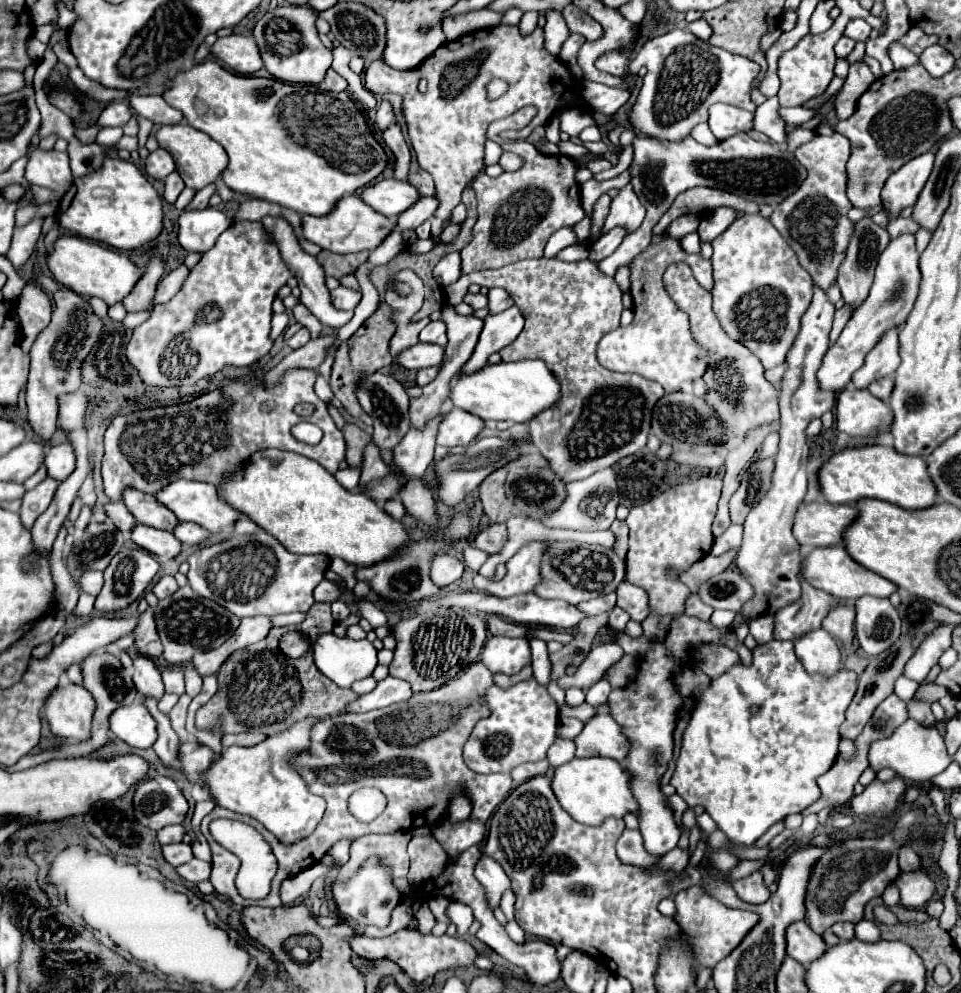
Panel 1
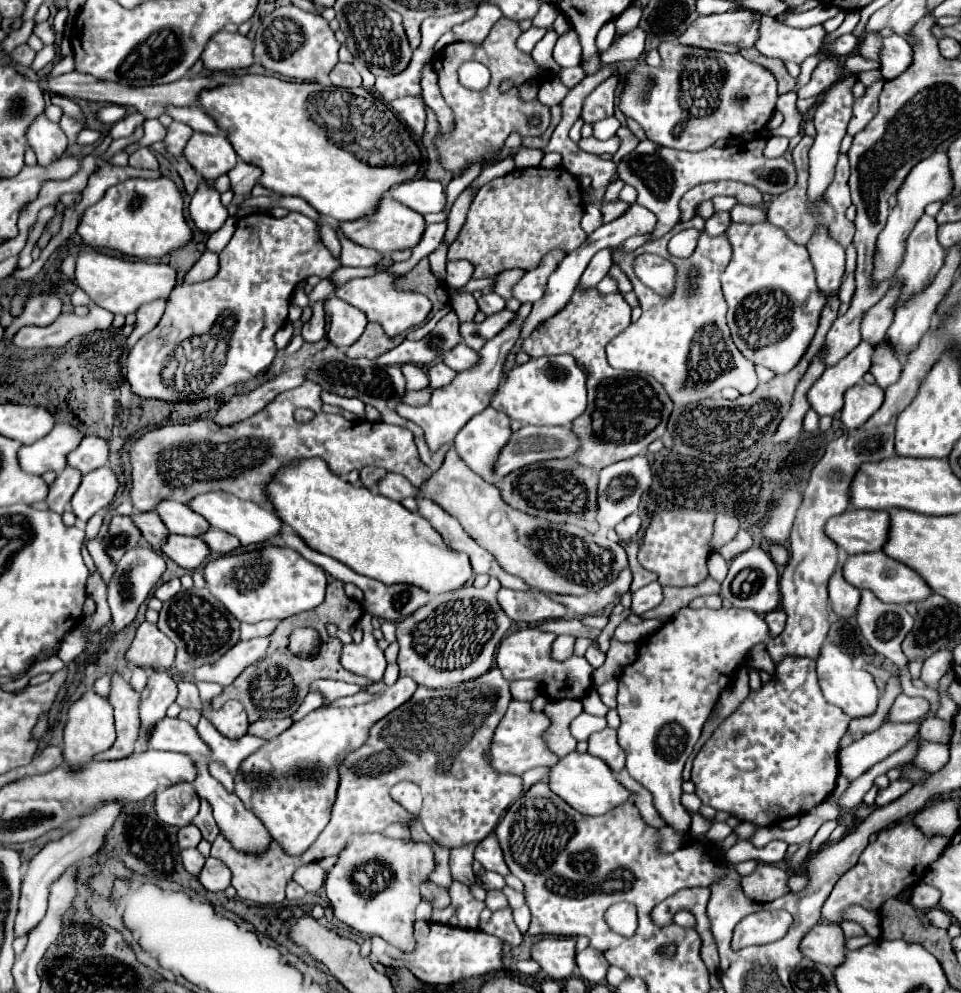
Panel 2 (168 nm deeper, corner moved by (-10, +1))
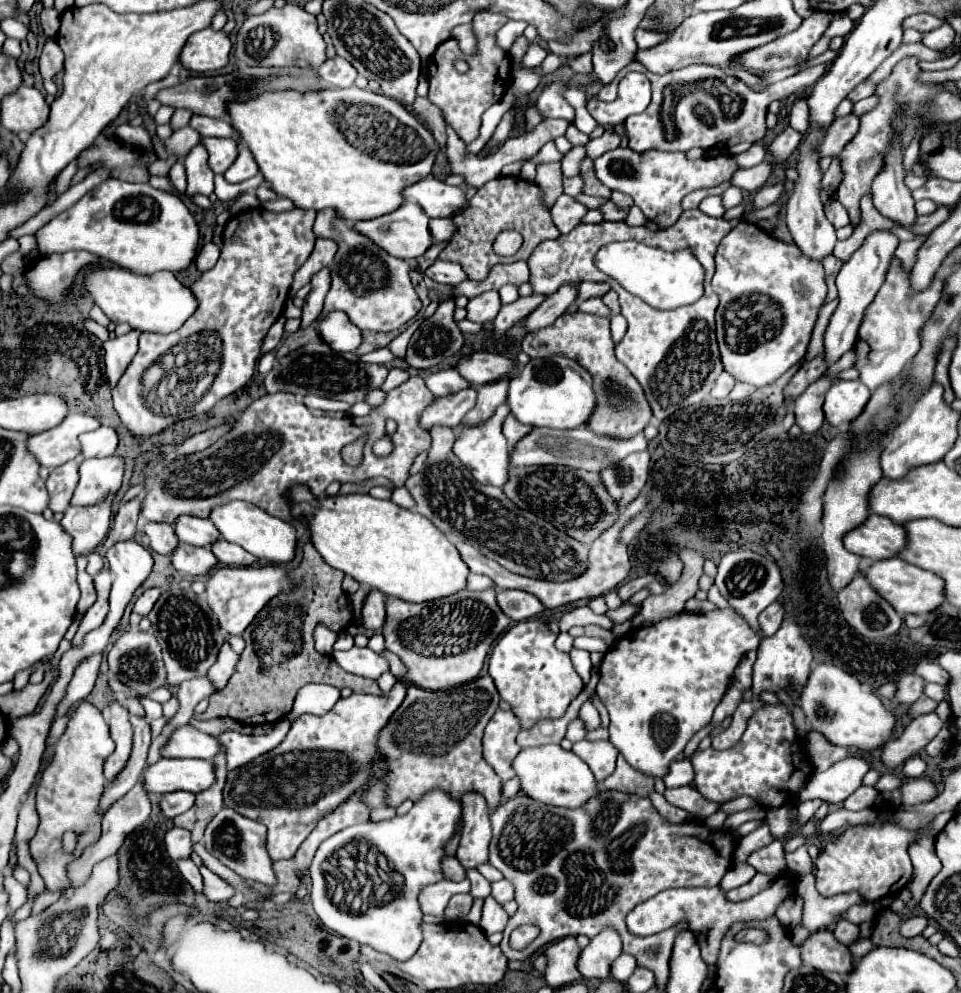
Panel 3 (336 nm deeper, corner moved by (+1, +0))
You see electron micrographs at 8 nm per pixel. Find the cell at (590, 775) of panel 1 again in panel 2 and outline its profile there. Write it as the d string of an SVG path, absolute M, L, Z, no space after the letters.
M571 751L571 755L561 757L553 767L549 767L549 787L555 795L559 795L565 803L583 815L603 815L613 807L629 801L629 791L617 783L607 763L579 751Z

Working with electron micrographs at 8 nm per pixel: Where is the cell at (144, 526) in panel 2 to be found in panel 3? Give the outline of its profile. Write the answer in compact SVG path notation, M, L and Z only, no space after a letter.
M146 522L144 534L150 540L150 548L158 554L170 554L172 548L176 548L176 534L174 526L166 522Z

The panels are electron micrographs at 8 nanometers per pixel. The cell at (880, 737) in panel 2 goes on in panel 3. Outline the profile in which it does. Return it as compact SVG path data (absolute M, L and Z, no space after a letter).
M862 752L848 754L844 760L832 764L824 772L814 772L804 790L800 792L802 800L820 798L830 804L844 802L860 784L864 774L870 770L868 756Z

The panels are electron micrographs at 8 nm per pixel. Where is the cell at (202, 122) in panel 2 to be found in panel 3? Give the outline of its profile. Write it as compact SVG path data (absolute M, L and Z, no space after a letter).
M192 116L190 126L200 136L218 136L218 138L236 138L236 130L228 124L226 118L208 118L208 116Z

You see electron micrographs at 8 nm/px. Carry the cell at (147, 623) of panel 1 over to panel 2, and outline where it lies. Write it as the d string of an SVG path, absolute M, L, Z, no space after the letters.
M143 621L125 659L149 671L169 671L175 659L175 643L157 629L157 625Z

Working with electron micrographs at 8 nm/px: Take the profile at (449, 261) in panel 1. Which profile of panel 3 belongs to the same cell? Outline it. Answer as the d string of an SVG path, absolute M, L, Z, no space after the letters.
M436 260L426 272L424 272L428 278L432 278L434 282L442 282L442 284L460 284L462 280L466 280L466 274L462 270L460 264L456 262L442 262L442 260Z

